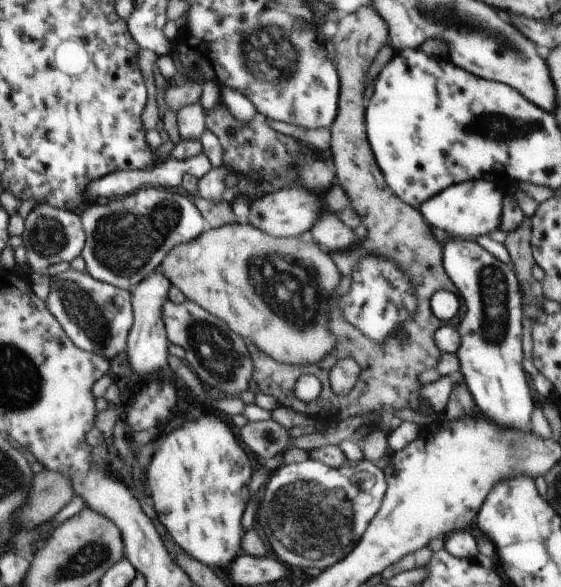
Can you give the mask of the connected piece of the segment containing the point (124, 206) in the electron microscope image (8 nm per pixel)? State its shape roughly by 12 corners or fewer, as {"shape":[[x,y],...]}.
{"shape":[[145,186],[82,212],[87,271],[128,290],[205,231]]}

